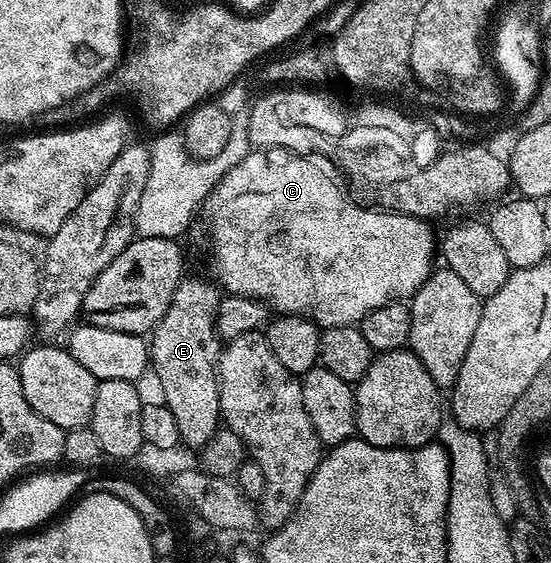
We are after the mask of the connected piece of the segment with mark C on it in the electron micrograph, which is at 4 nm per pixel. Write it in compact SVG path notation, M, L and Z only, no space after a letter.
M253 148L247 153L236 167L231 167L222 175L220 181L203 201L198 210L199 220L204 220L204 229L208 232L208 245L212 248L211 276L215 284L225 294L246 295L250 299L258 299L268 306L269 310L280 315L290 317L311 317L313 323L319 325L321 330L342 327L343 325L359 326L360 320L370 311L374 311L383 305L389 305L391 301L403 302L418 292L422 283L432 273L435 258L438 253L438 241L432 238L432 229L427 220L422 217L411 217L408 213L394 213L381 211L376 207L356 205L350 201L345 190L335 185L318 166L307 156L300 156L290 150L277 148Z

